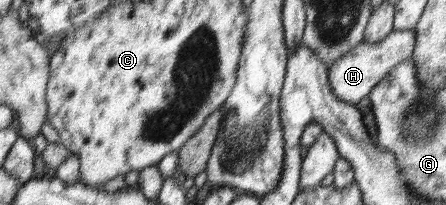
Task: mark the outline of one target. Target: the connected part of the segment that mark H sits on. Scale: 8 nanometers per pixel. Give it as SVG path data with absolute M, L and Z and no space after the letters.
M394 29L379 43L367 43L365 41L359 43L351 51L337 59L331 67L328 67L328 82L331 91L341 101L355 106L363 97L367 97L371 93L377 82L381 82L383 77L389 75L391 69L395 69L399 63L411 59L415 36L416 31L414 29L403 31Z

